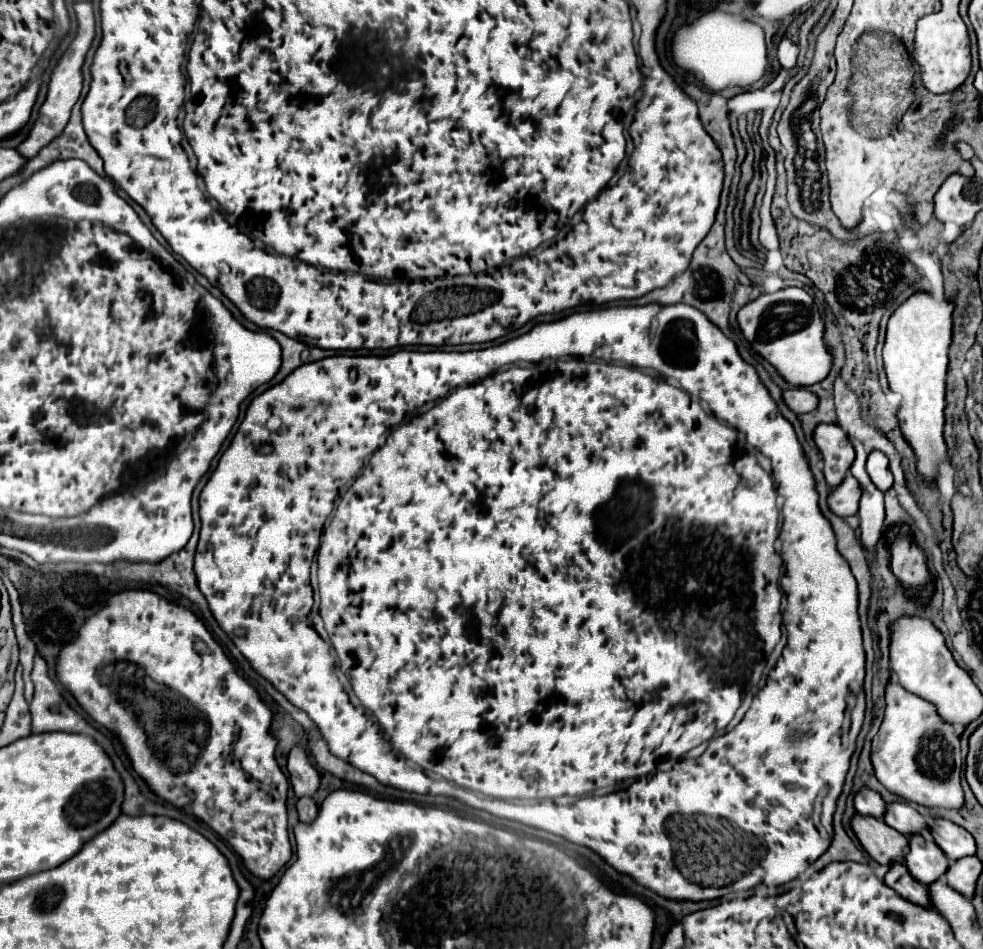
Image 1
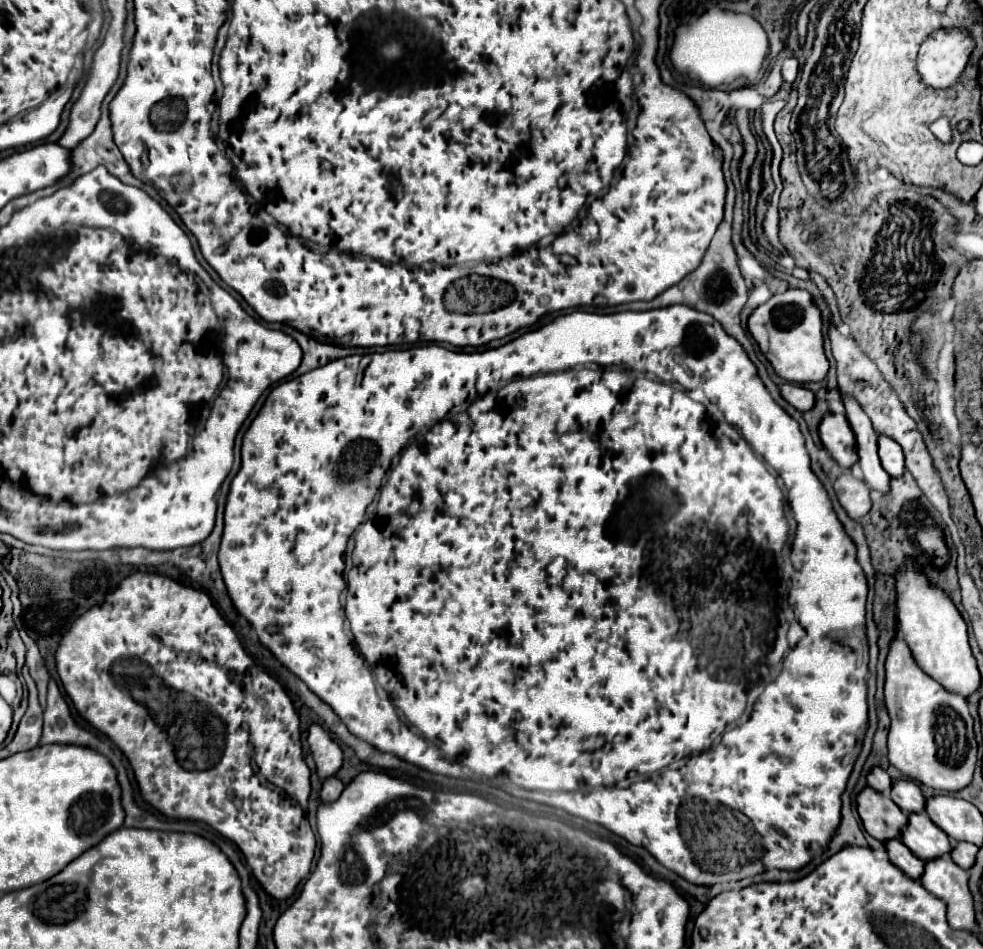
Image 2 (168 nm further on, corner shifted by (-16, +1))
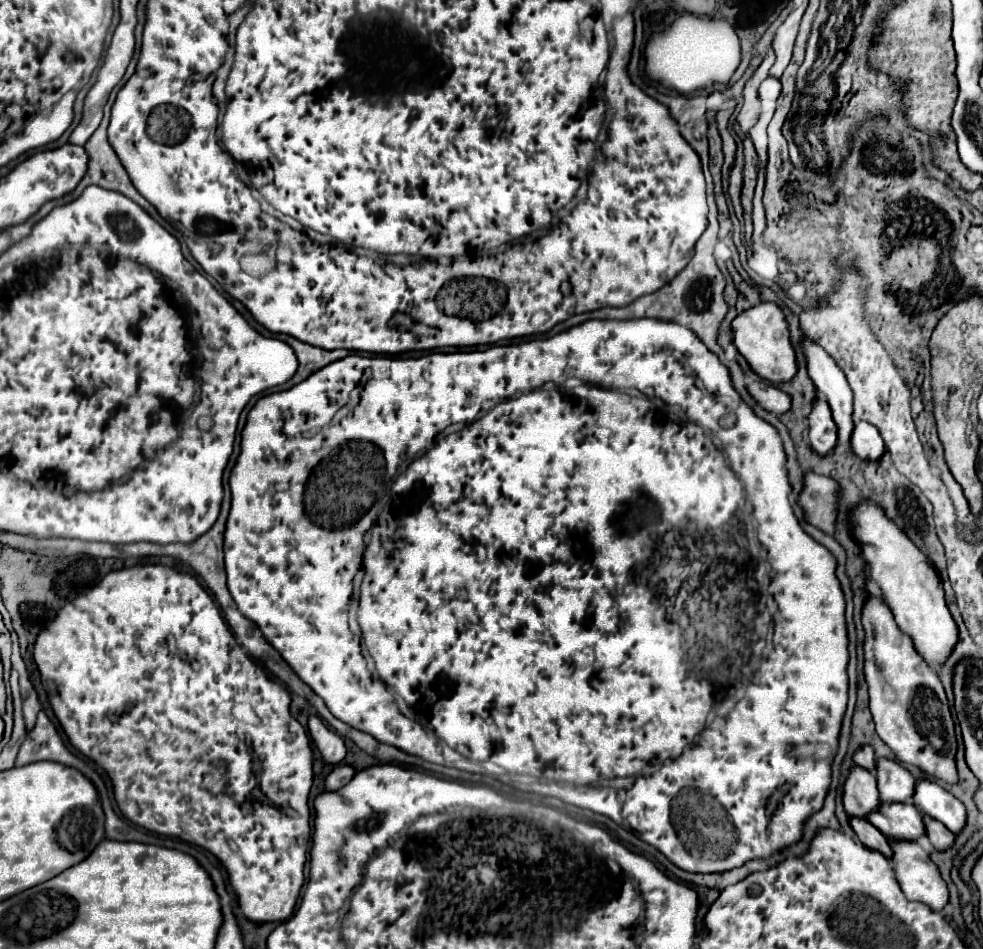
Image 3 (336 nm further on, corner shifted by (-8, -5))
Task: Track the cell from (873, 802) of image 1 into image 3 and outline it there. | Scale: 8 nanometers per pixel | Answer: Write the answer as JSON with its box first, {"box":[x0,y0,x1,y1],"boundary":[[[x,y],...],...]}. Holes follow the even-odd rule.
{"box":[854,746,876,770],"boundary":[[[862,746],[854,752],[854,762],[868,768],[868,770],[874,770],[874,764],[876,764],[876,756],[874,756],[874,748],[872,746]]]}

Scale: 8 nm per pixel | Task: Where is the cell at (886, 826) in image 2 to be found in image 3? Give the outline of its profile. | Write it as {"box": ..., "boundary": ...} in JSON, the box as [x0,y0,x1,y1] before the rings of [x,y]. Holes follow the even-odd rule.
{"box":[842,764,880,818],"boundary":[[[854,764],[844,782],[842,800],[844,800],[844,808],[846,808],[848,816],[866,818],[868,812],[872,812],[880,804],[876,776],[870,770]]]}

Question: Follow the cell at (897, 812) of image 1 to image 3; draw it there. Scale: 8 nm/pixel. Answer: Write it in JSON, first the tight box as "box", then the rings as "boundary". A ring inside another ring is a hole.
{"box":[876,758,916,802],"boundary":[[[894,758],[876,760],[876,780],[882,802],[906,802],[916,788],[914,776]]]}

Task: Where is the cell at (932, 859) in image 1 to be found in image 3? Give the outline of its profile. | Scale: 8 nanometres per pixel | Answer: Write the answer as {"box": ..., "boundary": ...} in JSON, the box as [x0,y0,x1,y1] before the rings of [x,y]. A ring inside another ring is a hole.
{"box":[868,804,924,840],"boundary":[[[880,804],[868,814],[868,820],[890,840],[916,840],[924,836],[922,814],[914,804]]]}

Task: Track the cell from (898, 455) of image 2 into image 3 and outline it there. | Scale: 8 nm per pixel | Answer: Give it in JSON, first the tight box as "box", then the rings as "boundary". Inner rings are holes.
{"box":[850,422,884,460],"boundary":[[[856,422],[850,436],[850,448],[862,460],[878,460],[884,454],[884,440],[872,424]]]}

